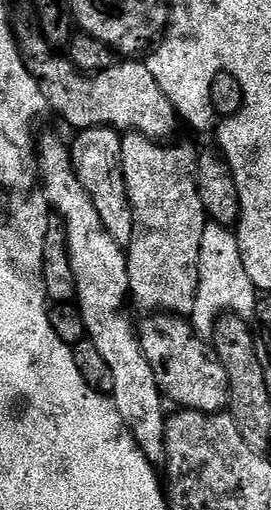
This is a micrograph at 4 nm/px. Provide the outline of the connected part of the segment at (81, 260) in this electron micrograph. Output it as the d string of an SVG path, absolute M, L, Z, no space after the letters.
M45 134L36 139L37 143L37 173L39 185L45 191L45 198L49 202L52 213L65 221L67 228L67 248L71 252L71 268L75 272L77 297L75 306L81 309L81 322L85 325L88 341L99 348L107 368L111 368L111 377L115 380L112 392L113 403L117 405L119 416L123 416L125 427L131 432L137 446L147 456L147 460L154 464L165 461L165 423L167 421L166 399L163 397L159 384L155 380L155 372L147 360L141 347L141 339L135 329L135 322L128 318L121 309L125 301L130 301L129 269L127 268L126 251L117 243L115 236L103 228L103 220L99 220L99 211L95 204L91 204L91 196L87 196L87 188L79 184L79 176L73 167L73 152L68 141L64 142L57 134Z

